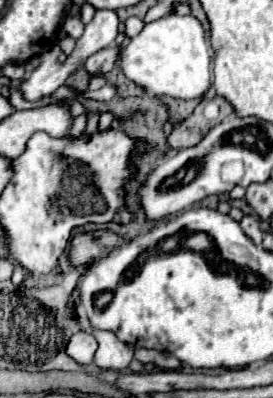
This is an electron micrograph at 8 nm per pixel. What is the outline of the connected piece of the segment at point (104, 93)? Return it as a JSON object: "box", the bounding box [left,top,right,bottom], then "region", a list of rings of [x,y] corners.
{"box":[86,84,118,100],"region":[[[106,84],[106,86],[104,86],[104,88],[100,88],[98,92],[88,92],[86,96],[88,96],[88,98],[96,98],[96,100],[112,100],[116,94],[118,94],[116,86]]]}

